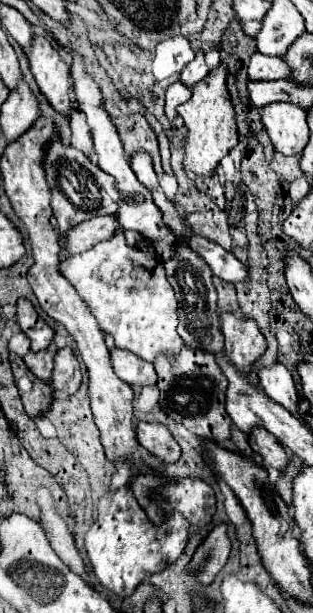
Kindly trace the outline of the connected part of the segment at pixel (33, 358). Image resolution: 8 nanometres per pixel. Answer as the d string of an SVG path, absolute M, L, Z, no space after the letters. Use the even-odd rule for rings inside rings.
M51 344L49 348L41 350L41 352L29 352L23 362L27 364L27 368L43 382L51 382L51 372L53 372L53 358L57 354L57 346Z

